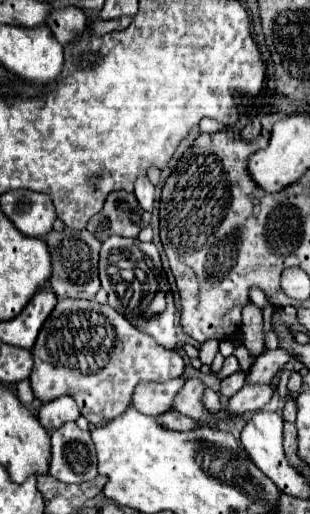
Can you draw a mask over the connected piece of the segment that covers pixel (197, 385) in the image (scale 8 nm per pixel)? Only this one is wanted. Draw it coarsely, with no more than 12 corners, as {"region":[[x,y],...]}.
{"region":[[187,380],[173,410],[193,420],[209,418],[203,408],[203,382]]}

